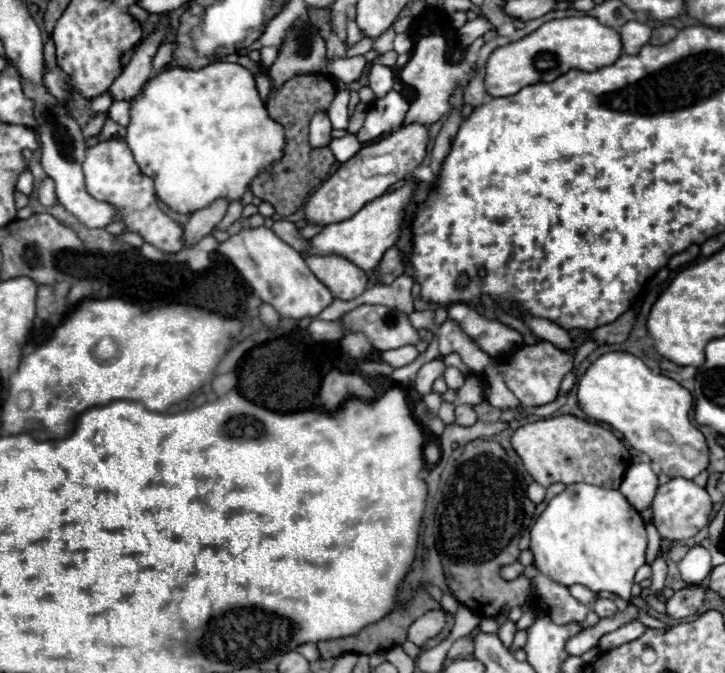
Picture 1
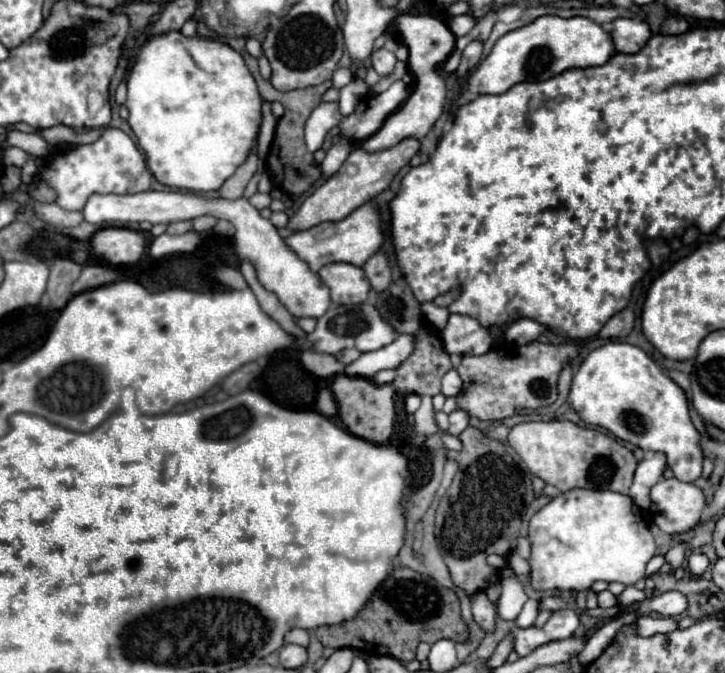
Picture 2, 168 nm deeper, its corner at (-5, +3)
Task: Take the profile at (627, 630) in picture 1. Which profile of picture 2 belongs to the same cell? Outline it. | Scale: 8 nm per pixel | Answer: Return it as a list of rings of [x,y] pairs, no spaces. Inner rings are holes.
[[[643,615],[635,625],[637,625],[639,635],[649,637],[649,635],[655,635],[655,633],[675,631],[677,629],[677,619],[671,619],[671,617],[667,617],[667,619],[653,619],[649,615]]]

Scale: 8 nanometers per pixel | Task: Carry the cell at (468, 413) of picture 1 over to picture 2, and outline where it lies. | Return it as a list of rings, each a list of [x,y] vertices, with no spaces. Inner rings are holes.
[[[453,411],[449,415],[449,429],[447,429],[447,433],[449,435],[459,435],[461,431],[465,431],[467,425],[469,425],[469,415],[463,413],[463,411]]]

